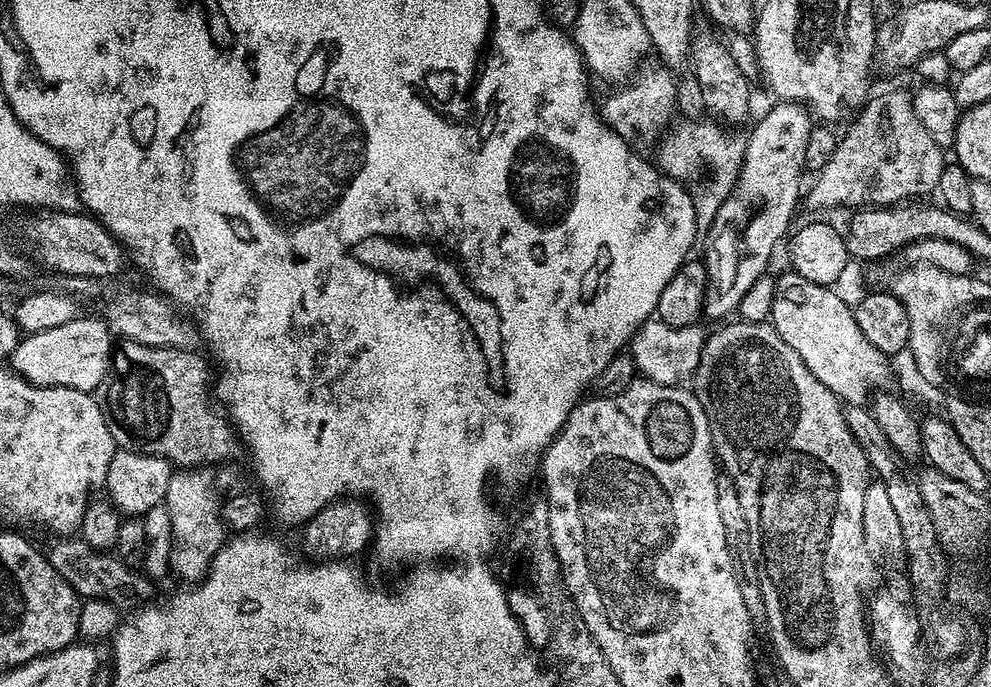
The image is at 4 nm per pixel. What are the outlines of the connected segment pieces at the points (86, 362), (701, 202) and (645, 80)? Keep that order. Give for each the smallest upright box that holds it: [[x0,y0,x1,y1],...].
[[11,316,114,393],[659,118,745,234],[598,66,678,146]]

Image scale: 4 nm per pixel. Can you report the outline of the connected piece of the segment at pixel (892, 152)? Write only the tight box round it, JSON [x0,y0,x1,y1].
[806,91,946,208]

